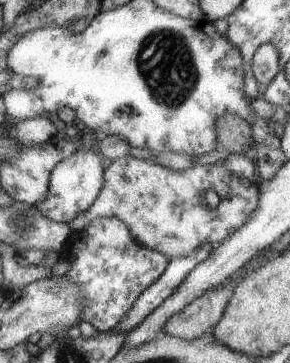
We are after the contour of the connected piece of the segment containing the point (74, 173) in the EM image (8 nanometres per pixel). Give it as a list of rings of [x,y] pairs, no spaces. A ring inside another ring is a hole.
[[[90,130],[85,136],[79,136],[76,154],[62,160],[52,171],[48,196],[34,206],[44,218],[57,223],[68,223],[86,212],[100,196],[105,183],[105,168],[108,161],[100,156],[102,134],[98,130]]]

